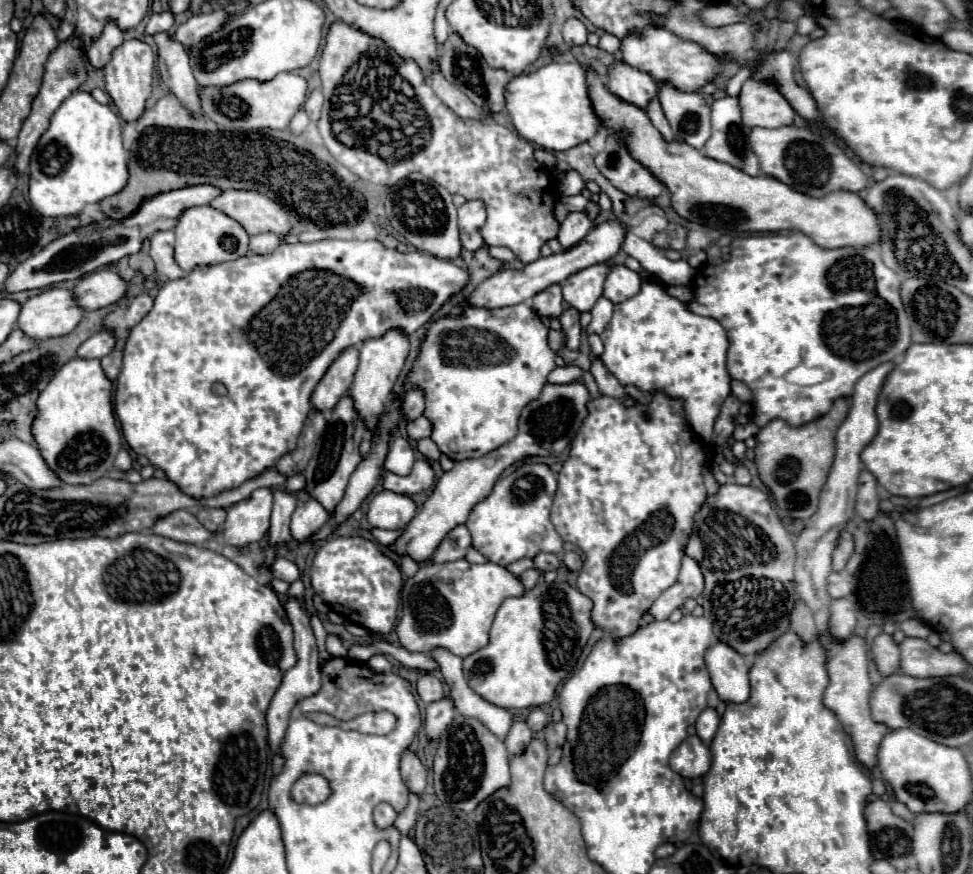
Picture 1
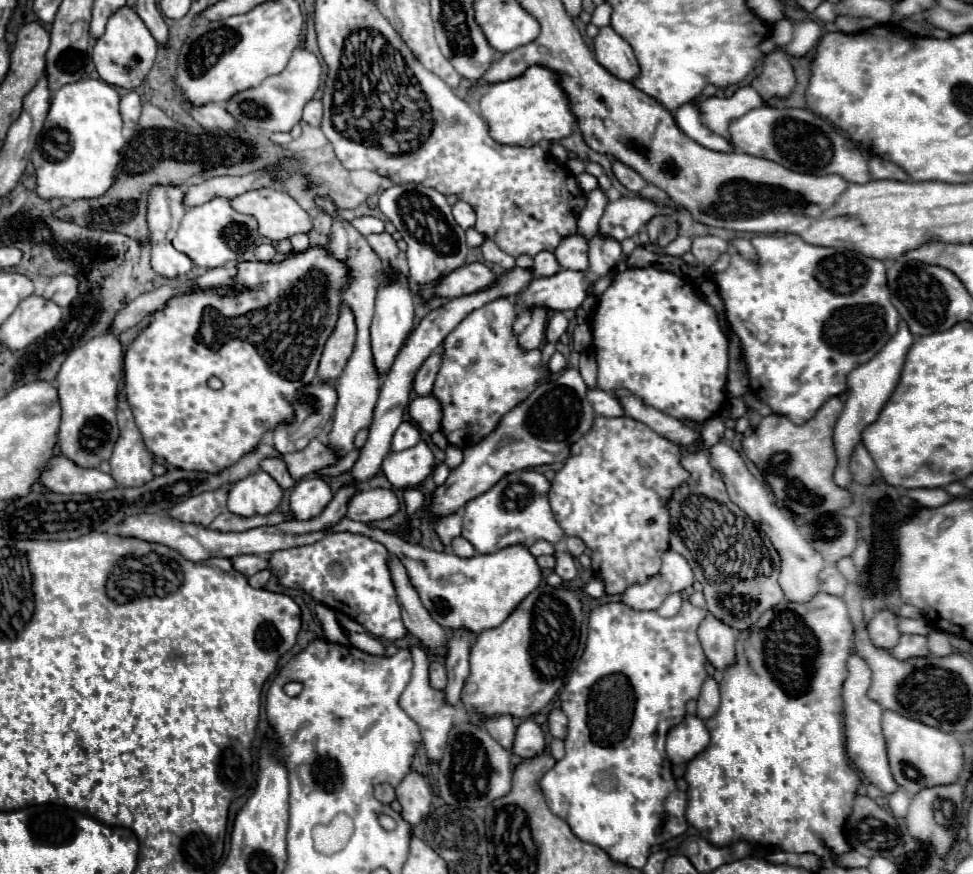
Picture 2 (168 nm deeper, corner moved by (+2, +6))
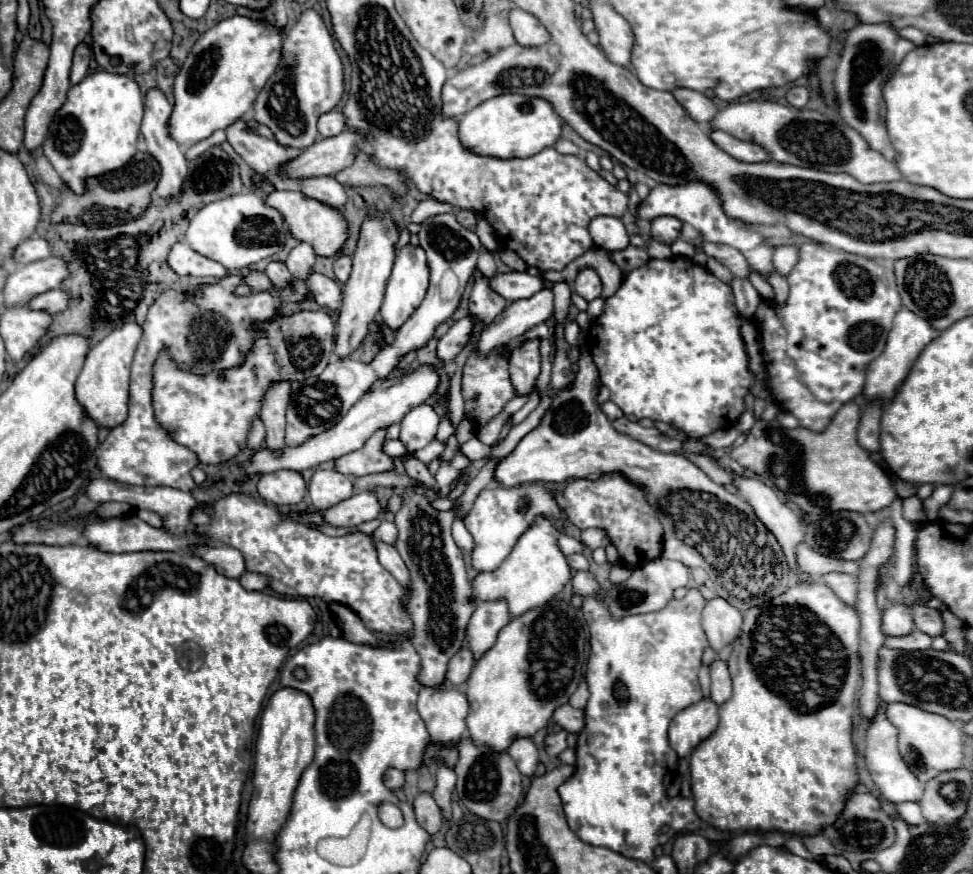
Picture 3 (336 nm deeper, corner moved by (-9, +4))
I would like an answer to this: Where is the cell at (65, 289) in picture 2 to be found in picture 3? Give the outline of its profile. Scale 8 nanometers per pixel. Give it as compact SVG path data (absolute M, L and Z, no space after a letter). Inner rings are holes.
M55 288L55 290L43 292L39 296L33 296L25 306L31 310L45 310L49 314L55 314L55 312L61 312L67 308L67 300L69 300L67 292L61 288Z

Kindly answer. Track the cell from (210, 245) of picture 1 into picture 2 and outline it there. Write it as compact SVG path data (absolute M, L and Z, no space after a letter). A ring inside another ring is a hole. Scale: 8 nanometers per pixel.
M212 198L210 202L194 206L184 214L172 244L178 252L186 254L198 268L218 268L226 262L238 260L250 246L258 242L258 238L260 234L254 218L236 212L226 198Z

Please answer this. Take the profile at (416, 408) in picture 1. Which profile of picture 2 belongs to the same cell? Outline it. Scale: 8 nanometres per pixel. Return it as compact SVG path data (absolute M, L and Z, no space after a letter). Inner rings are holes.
M432 354L432 356L422 364L422 368L418 370L418 374L416 374L416 378L414 378L414 392L416 392L418 396L430 396L434 378L436 378L436 374L438 374L438 368L440 368L440 354Z

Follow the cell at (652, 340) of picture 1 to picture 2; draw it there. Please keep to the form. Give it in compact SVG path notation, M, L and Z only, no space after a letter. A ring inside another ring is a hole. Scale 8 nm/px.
M628 268L616 276L610 288L600 296L592 316L594 356L598 360L598 386L606 392L628 388L656 410L674 416L704 422L712 418L726 400L728 340L720 330L716 312L706 304L686 278L658 268Z

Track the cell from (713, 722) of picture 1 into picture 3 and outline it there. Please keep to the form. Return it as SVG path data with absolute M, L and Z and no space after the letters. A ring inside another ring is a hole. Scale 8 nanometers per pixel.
M715 660L709 664L711 672L711 700L723 704L731 696L731 676L725 660Z

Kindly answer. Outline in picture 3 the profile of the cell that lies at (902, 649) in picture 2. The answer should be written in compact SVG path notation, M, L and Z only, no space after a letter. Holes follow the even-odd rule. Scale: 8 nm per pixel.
M913 630L907 636L885 636L887 648L901 648L901 650L925 650L931 646L931 636Z

